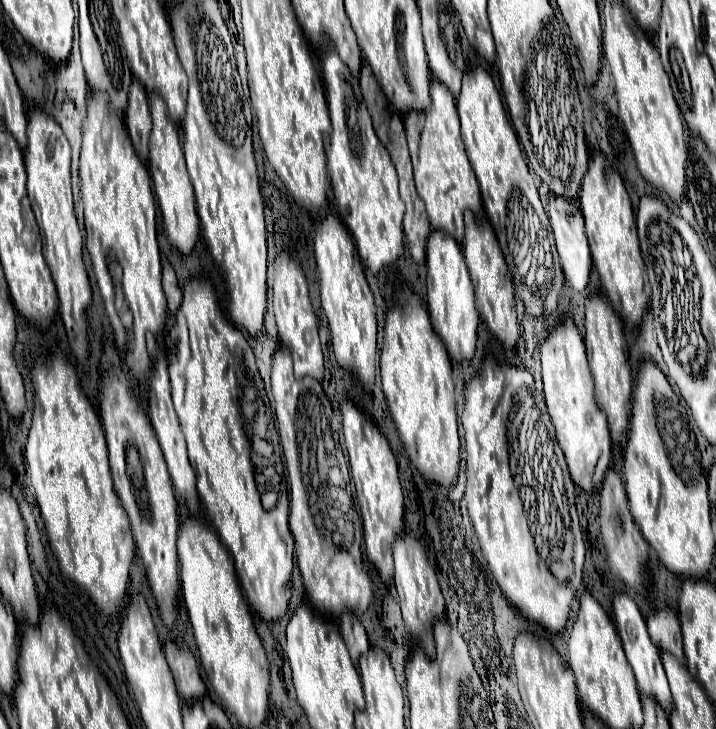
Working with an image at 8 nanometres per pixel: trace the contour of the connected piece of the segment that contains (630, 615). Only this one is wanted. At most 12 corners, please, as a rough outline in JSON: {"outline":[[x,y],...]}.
{"outline":[[613,597],[615,627],[641,695],[671,711],[661,653],[635,601]]}

